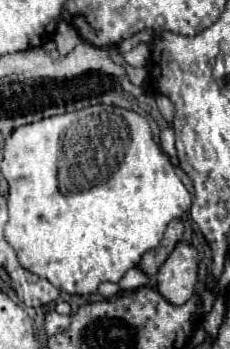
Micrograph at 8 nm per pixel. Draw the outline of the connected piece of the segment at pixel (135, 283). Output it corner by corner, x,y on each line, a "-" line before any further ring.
134,266
134,268
130,268
130,272
126,272
126,276
118,284
120,284
122,290
134,290
134,288
146,286
148,284
148,276
140,266

